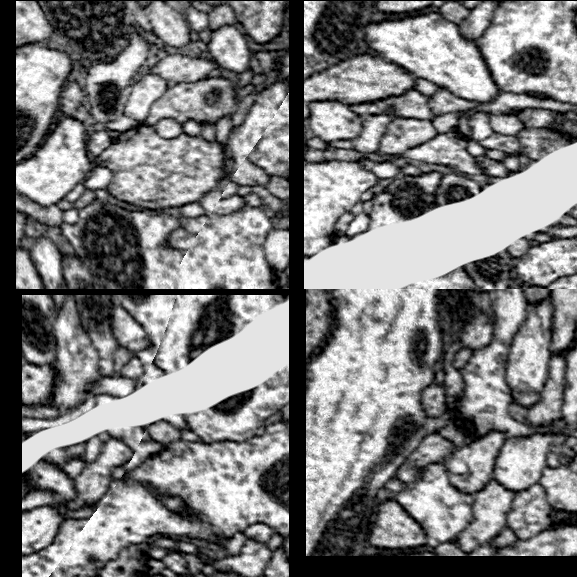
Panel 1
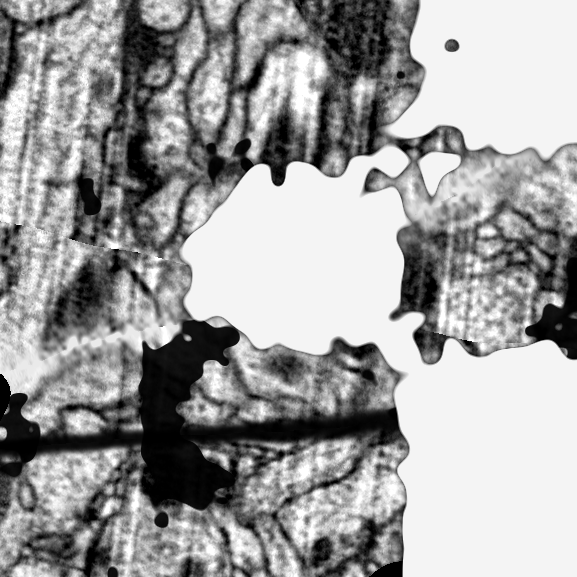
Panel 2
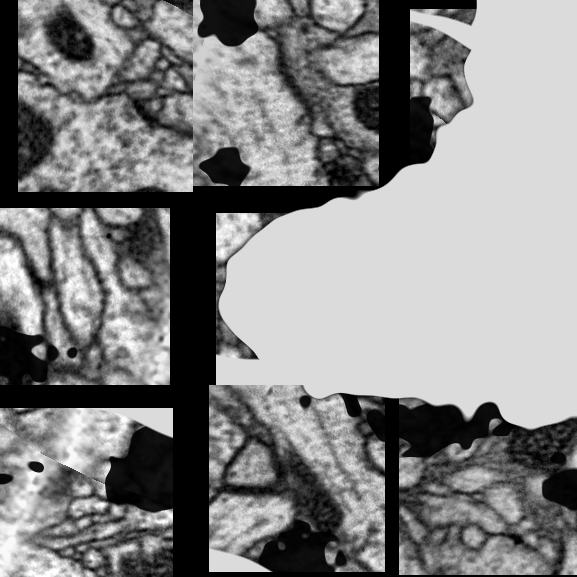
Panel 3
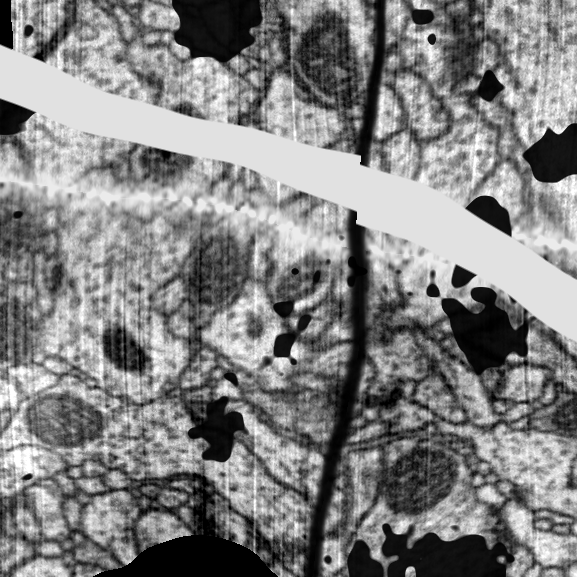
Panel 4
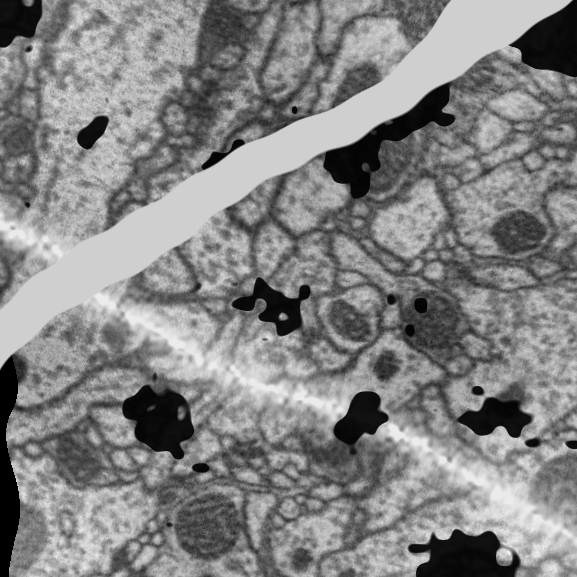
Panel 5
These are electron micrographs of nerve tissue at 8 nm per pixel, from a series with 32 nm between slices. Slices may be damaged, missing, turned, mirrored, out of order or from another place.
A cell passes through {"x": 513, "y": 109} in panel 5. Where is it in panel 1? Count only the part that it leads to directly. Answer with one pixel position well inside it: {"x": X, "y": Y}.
{"x": 177, "y": 69}

